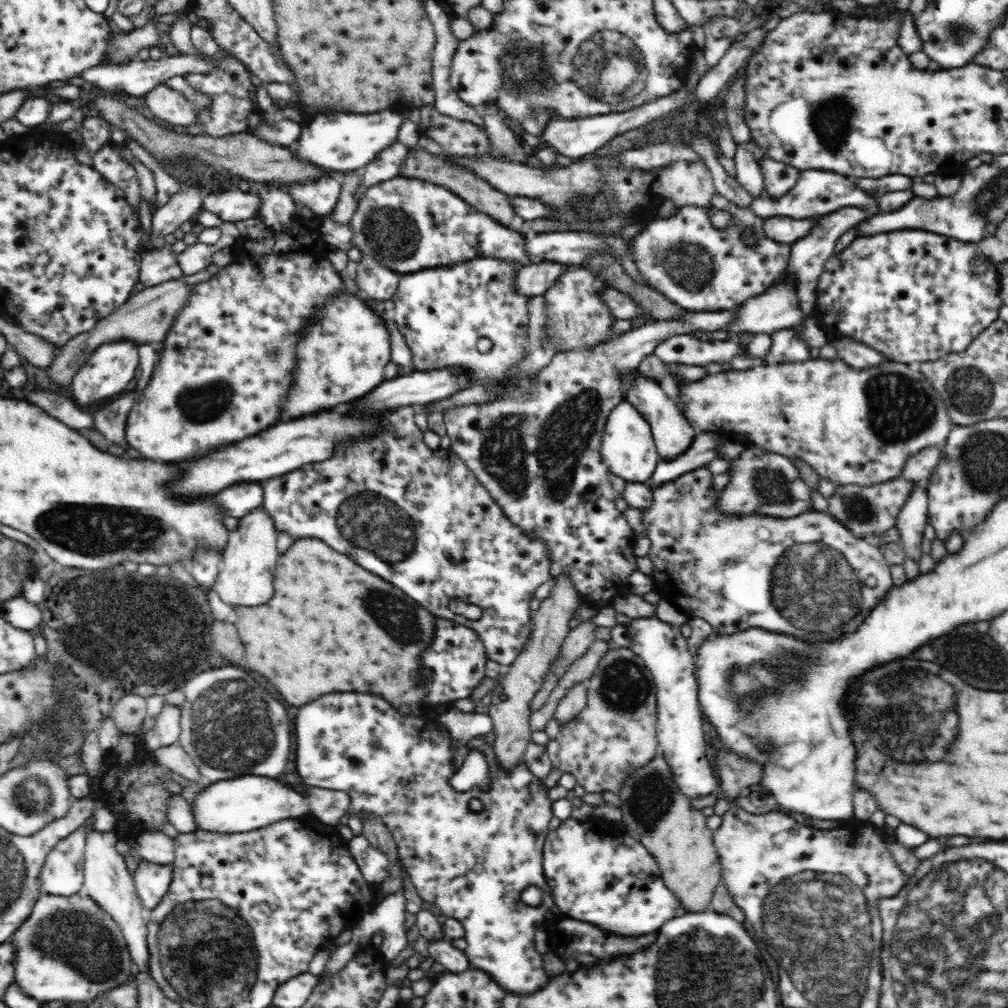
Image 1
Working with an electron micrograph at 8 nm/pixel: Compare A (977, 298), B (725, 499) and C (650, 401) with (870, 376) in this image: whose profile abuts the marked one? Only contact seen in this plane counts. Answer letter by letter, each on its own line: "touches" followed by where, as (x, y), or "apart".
A: touches (900, 362)
B: touches (772, 451)
C: touches (686, 417)

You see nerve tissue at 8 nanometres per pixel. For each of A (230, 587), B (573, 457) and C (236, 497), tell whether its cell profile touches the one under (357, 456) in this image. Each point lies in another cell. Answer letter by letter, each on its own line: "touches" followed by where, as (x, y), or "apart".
A: touches (271, 518)
B: touches (502, 511)
C: touches (263, 492)

